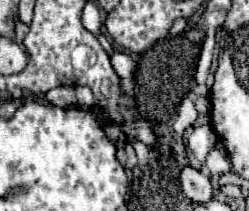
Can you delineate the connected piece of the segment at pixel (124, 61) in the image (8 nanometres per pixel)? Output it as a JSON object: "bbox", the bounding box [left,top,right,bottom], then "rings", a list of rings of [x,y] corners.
{"bbox":[112,50,134,100],"rings":[[[116,50],[114,56],[112,56],[112,66],[114,70],[118,72],[120,80],[122,80],[122,98],[128,100],[130,94],[132,94],[132,86],[134,86],[134,78],[132,78],[132,72],[134,72],[134,60],[130,54],[122,52],[122,50]]]}

